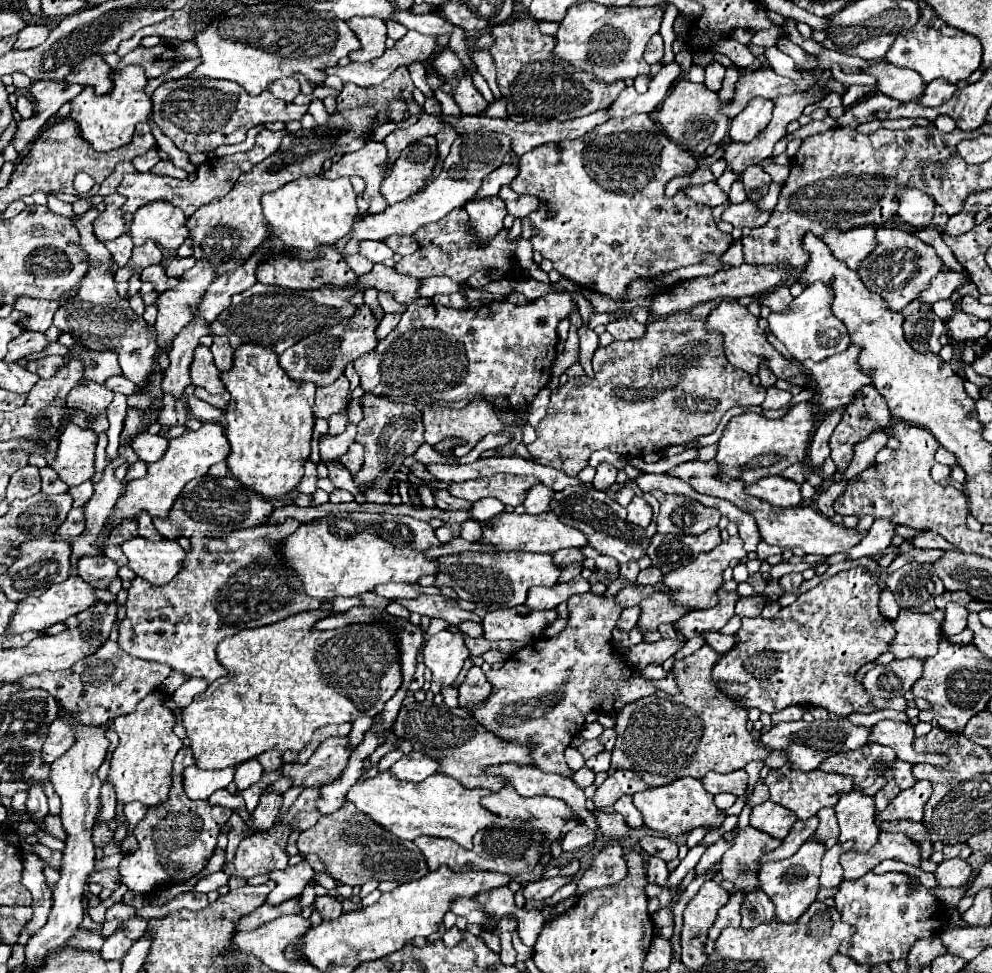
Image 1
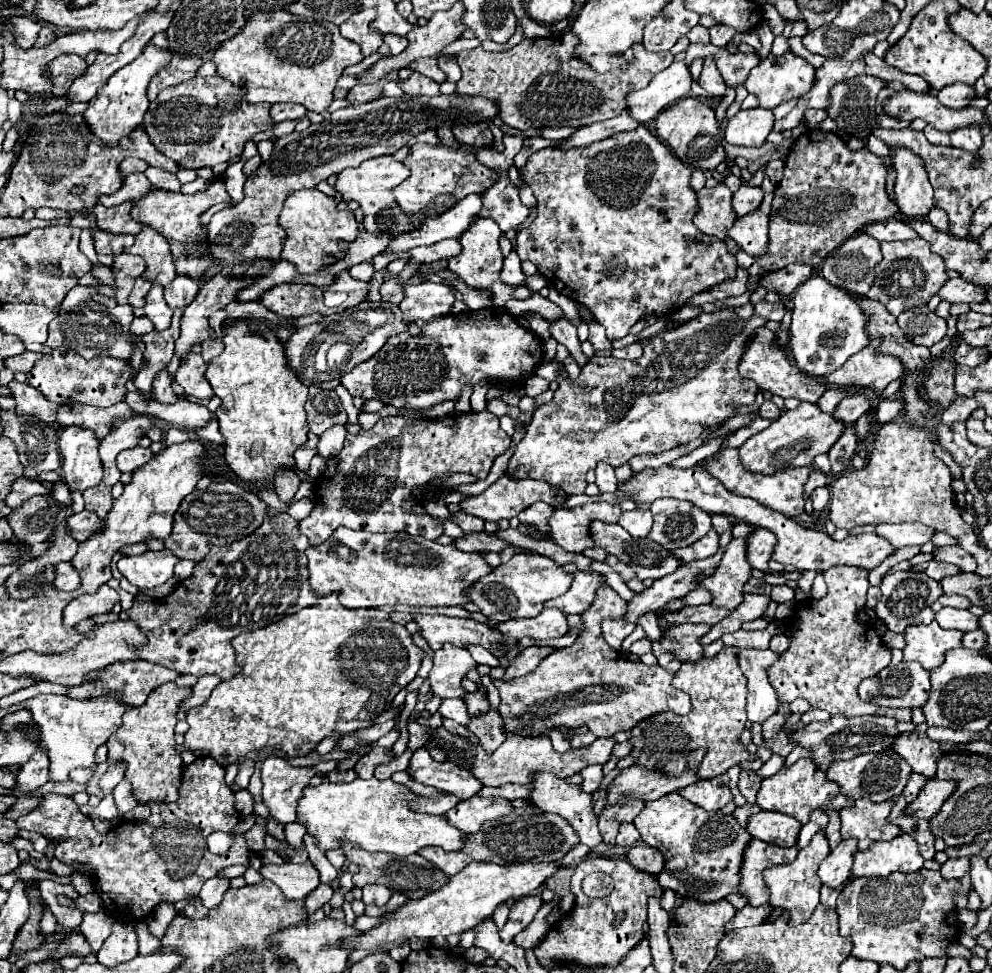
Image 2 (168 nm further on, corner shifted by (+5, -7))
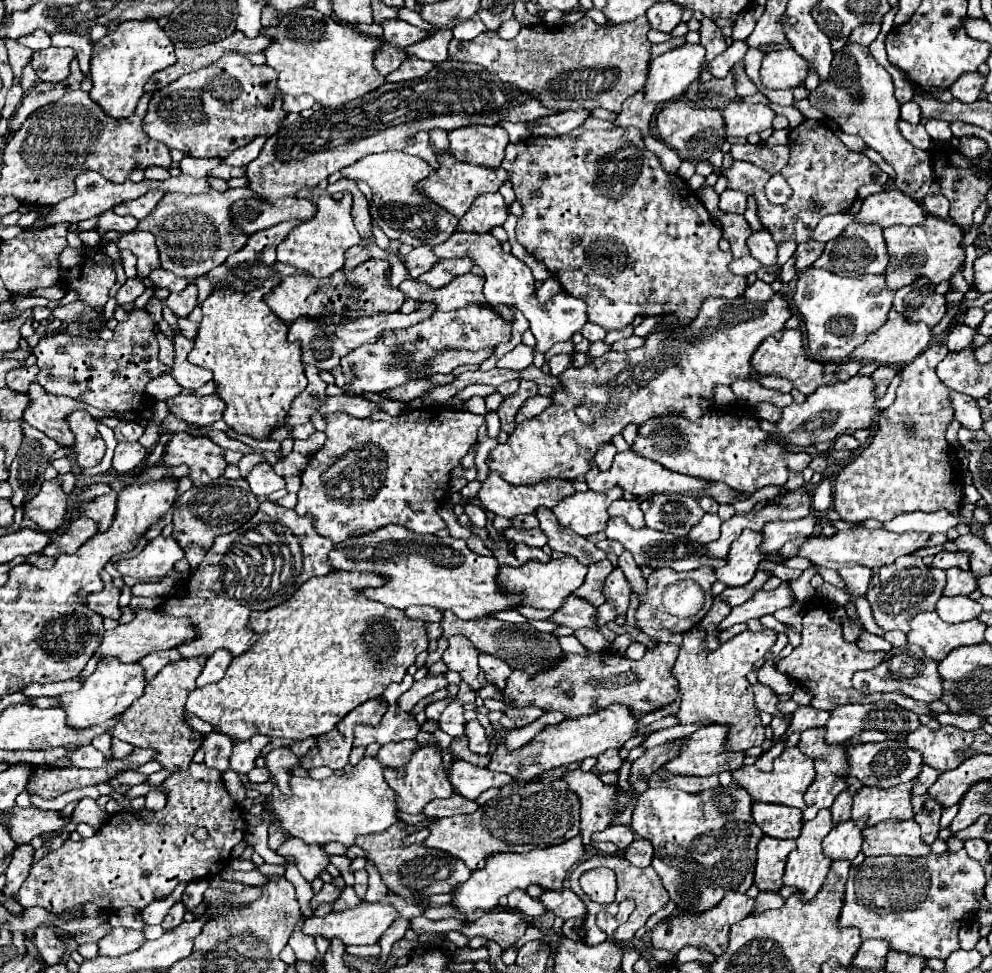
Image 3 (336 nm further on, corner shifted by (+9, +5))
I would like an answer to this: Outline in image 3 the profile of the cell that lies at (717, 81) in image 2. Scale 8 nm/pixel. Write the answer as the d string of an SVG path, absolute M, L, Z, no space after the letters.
M708 17L702 19L700 43L702 43L704 49L706 49L706 63L704 63L704 69L708 71L708 69L710 69L710 61L726 49L726 43L724 43L724 37L722 37L722 33L720 33L720 27L718 27L712 19L708 19Z

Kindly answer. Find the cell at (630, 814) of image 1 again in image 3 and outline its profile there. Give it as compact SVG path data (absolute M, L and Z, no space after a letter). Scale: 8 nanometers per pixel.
M612 825L612 827L596 833L594 839L598 839L598 841L612 841L620 849L624 849L624 847L628 847L634 841L634 831L628 825Z

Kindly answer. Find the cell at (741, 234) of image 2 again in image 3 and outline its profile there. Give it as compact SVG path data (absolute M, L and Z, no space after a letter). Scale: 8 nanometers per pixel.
M756 231L748 237L748 249L762 265L776 265L776 243L766 231Z

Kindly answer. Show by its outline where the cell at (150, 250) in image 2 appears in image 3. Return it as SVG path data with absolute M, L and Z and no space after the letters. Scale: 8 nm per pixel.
M130 231L118 239L120 249L130 249L138 257L138 277L148 277L154 269L160 269L160 253L154 243L154 235L148 231Z

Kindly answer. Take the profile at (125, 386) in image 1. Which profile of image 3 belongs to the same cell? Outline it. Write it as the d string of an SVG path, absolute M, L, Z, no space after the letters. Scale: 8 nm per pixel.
M176 395L166 403L174 417L180 417L192 425L210 425L222 419L222 413L226 407L218 395L208 395L208 397Z

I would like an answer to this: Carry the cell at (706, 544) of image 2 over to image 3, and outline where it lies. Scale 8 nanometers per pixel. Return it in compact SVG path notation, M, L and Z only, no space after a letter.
M706 513L702 517L702 521L698 525L694 525L688 533L690 541L698 541L698 543L710 543L716 541L720 537L720 517L718 515L710 515Z

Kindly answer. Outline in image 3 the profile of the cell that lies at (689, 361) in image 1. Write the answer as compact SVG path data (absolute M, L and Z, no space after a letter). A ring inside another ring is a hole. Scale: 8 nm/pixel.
M778 293L774 295L774 299L766 303L746 301L744 297L706 299L700 307L700 313L690 325L670 325L664 329L656 329L646 337L646 343L640 349L626 351L626 353L608 351L602 357L592 359L580 369L568 367L562 375L558 375L560 387L556 387L552 393L554 403L540 415L522 421L514 429L514 433L510 433L504 445L496 445L488 453L486 463L490 471L498 471L502 479L512 485L536 483L550 477L574 481L578 475L584 475L592 467L594 449L598 449L598 445L602 443L610 443L612 437L620 435L628 423L640 427L644 421L664 417L664 415L680 415L688 421L698 421L698 417L702 417L700 401L712 401L716 385L732 385L738 379L748 379L752 373L750 357L754 349L768 335L778 337L788 317L790 317L790 309ZM578 405L590 409L594 417L592 425L586 425L578 419L578 415L574 413Z

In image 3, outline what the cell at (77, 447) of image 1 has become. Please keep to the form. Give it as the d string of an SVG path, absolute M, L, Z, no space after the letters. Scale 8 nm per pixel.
M74 411L70 417L66 417L70 431L74 433L74 445L72 453L76 459L76 465L80 469L88 469L100 463L104 457L104 439L96 429L96 421L88 411Z

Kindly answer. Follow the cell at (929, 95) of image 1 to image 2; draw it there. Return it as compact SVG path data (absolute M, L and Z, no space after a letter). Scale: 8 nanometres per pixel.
M954 83L938 91L938 101L950 109L964 109L970 105L974 97L976 97L974 85L966 85L966 83Z

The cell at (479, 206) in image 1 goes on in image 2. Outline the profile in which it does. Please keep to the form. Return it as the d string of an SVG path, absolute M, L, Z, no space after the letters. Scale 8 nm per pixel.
M482 219L476 221L474 225L470 225L470 229L466 233L462 233L460 241L462 241L462 253L454 259L448 261L446 269L452 271L456 277L460 277L466 285L470 287L492 287L496 281L500 281L500 271L502 271L502 253L500 253L500 235L502 231L498 229L498 225L494 225L494 221Z

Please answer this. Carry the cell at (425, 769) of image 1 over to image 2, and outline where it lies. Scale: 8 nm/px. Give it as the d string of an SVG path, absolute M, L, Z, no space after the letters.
M426 747L414 751L414 757L410 761L410 773L416 781L430 785L438 791L456 795L462 801L478 795L478 791L484 787L472 773L468 773L468 769L462 769L450 761L436 763Z

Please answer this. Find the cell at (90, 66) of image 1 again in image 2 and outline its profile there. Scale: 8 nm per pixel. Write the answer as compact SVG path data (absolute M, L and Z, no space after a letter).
M60 55L50 61L50 65L46 65L44 69L44 75L52 79L52 95L64 95L70 89L72 81L86 71L86 67L86 61L78 55Z

